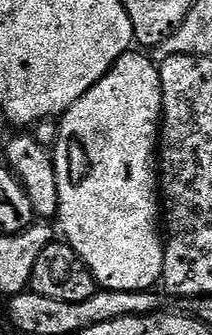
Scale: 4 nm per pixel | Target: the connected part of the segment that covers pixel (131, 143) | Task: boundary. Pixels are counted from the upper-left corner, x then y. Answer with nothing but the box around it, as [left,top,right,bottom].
[53,53,165,291]

